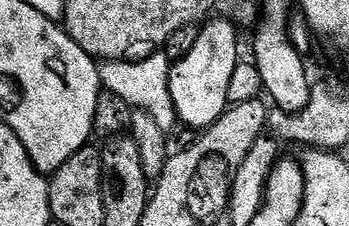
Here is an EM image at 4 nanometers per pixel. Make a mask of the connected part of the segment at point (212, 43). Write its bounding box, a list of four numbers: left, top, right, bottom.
[169,20,238,132]

